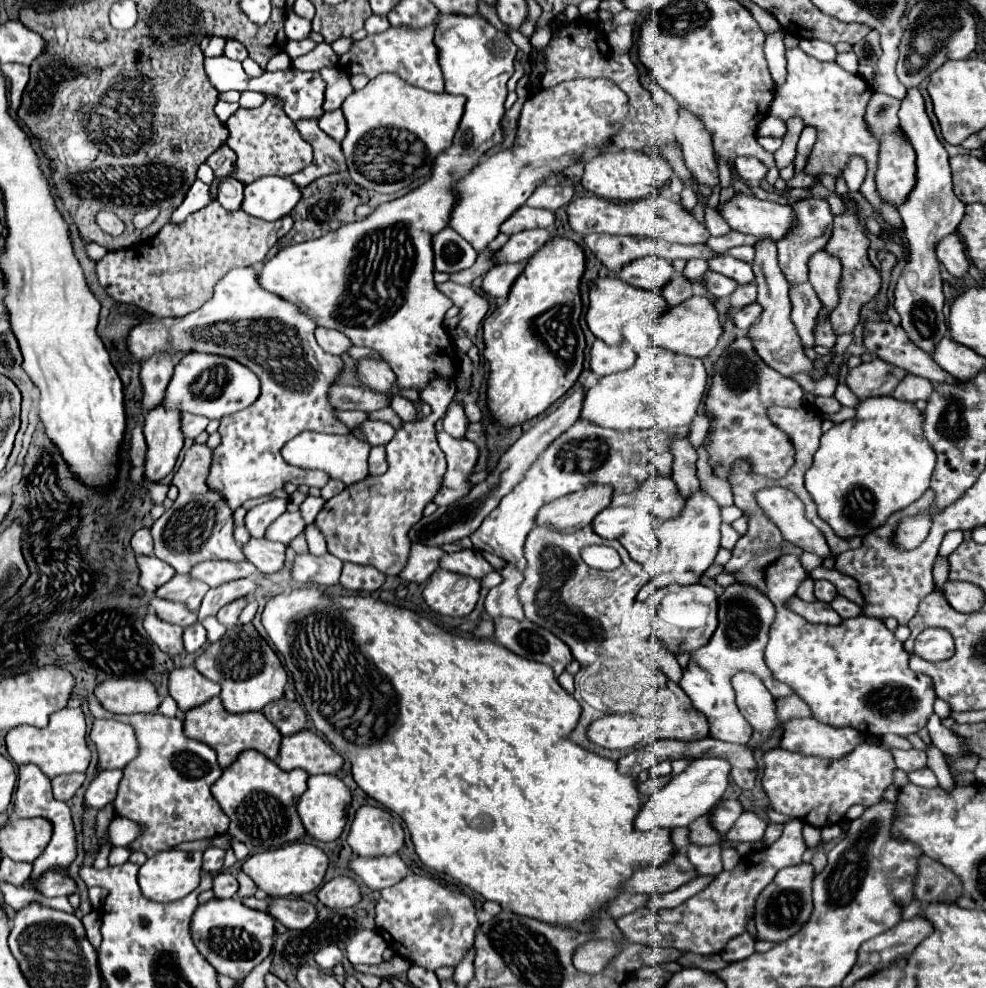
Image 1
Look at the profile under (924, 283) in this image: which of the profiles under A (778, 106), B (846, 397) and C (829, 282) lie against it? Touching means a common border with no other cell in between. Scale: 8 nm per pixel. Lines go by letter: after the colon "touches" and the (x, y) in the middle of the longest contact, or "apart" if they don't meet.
A: touches (900, 218)
B: apart
C: apart

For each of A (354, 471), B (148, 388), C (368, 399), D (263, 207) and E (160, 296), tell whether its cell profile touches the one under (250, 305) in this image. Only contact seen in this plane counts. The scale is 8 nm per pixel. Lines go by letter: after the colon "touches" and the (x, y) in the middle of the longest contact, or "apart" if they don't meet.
A: touches (311, 468)
B: touches (161, 354)
C: touches (327, 394)
D: apart
E: touches (206, 301)

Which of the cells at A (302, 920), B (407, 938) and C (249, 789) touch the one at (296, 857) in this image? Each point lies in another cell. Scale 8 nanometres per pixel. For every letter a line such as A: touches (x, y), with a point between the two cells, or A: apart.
A: touches (279, 895)
B: apart
C: touches (276, 847)

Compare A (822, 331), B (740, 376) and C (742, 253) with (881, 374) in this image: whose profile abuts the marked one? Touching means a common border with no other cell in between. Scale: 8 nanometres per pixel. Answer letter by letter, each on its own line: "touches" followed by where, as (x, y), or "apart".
A: apart
B: apart
C: apart

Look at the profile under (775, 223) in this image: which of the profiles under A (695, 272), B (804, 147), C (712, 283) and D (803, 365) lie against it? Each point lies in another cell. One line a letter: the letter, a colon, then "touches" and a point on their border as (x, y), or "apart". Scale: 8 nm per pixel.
A: apart
B: apart
C: apart
D: touches (767, 237)

